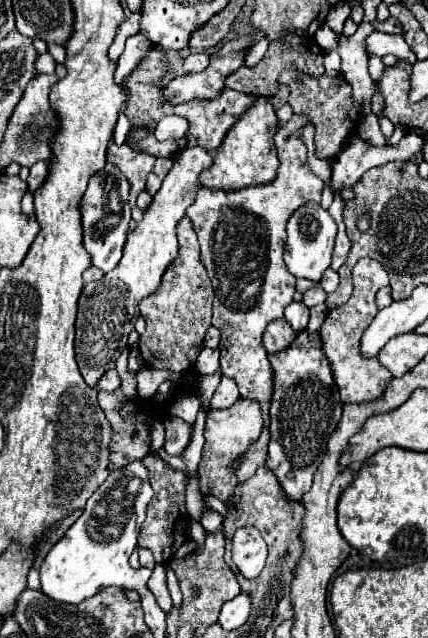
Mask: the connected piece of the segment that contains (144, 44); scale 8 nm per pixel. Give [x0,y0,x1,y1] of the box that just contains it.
[116,33,150,83]

